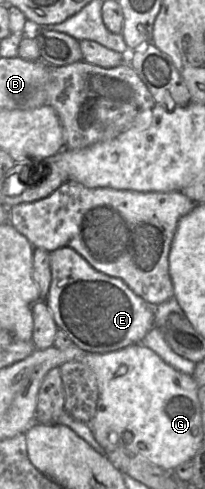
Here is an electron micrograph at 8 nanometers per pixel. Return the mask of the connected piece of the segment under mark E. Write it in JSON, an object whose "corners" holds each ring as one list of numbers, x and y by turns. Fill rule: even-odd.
{"corners":[[70,247,49,252,51,283,45,302,58,329,63,330,78,348,91,353,108,353,140,343,154,327,152,305,137,295,122,279,108,276,94,269,85,258]]}

